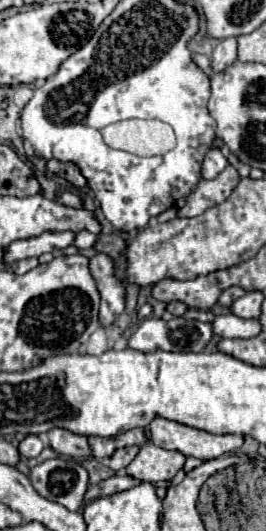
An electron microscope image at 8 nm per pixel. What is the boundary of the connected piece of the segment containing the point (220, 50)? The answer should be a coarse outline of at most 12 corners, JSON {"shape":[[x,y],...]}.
{"shape":[[222,39],[212,53],[214,73],[236,61],[236,39]]}

